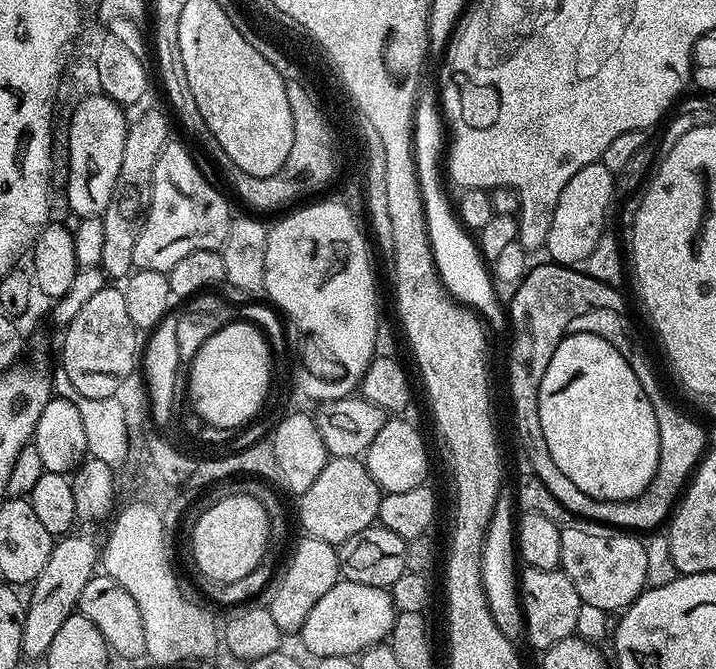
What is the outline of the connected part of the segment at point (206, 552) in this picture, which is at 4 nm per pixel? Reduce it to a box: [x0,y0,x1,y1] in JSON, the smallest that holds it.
[190,496,270,584]

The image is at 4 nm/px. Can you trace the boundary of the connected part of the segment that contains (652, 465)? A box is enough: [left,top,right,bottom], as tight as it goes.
[538,332,658,501]

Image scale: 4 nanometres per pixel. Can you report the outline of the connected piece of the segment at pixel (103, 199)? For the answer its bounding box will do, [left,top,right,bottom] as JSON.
[66,94,128,218]

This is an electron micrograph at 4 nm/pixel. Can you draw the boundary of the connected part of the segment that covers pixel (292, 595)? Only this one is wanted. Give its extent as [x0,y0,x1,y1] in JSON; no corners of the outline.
[267,536,341,633]

